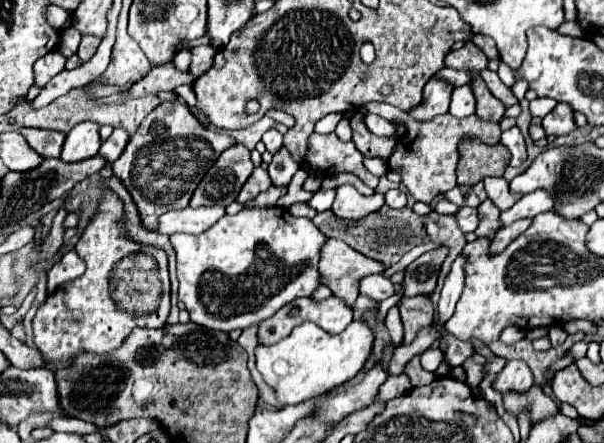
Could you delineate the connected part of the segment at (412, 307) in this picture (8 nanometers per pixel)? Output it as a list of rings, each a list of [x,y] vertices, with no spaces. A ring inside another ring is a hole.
[[[418,295],[418,297],[402,297],[400,303],[400,315],[404,323],[404,339],[402,345],[408,345],[416,339],[416,335],[424,327],[432,327],[434,323],[434,305],[430,295]]]

